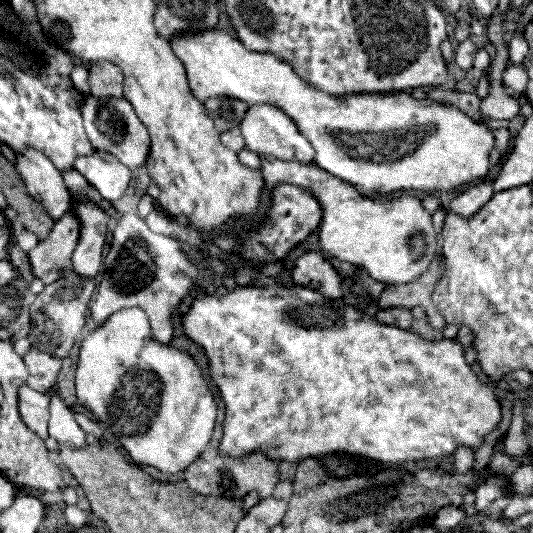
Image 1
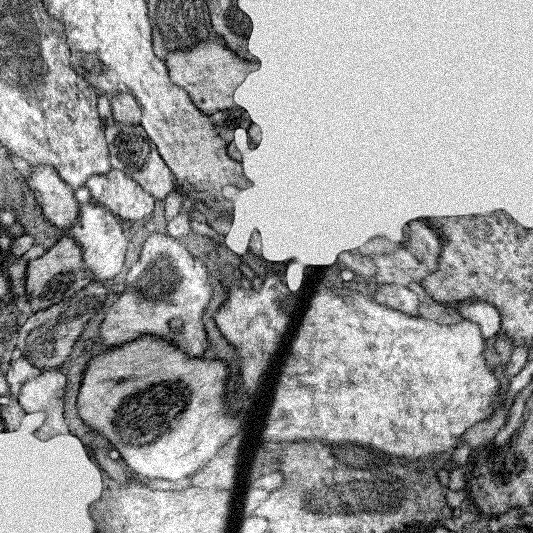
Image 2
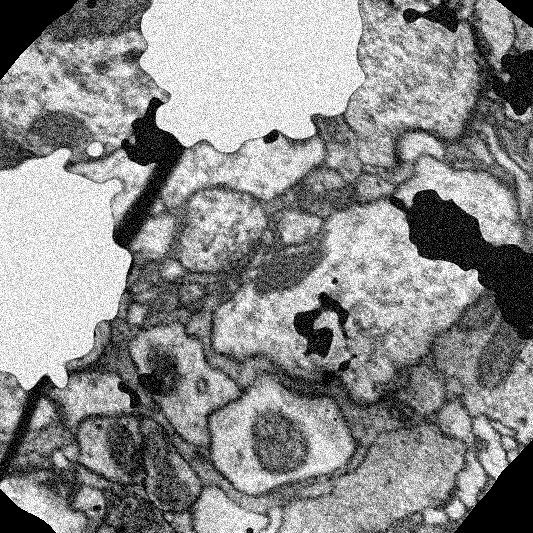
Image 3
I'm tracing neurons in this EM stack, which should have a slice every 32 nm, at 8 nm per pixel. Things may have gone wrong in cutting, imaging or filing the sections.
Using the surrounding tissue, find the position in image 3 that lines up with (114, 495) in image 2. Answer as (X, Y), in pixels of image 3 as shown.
(333, 502)

